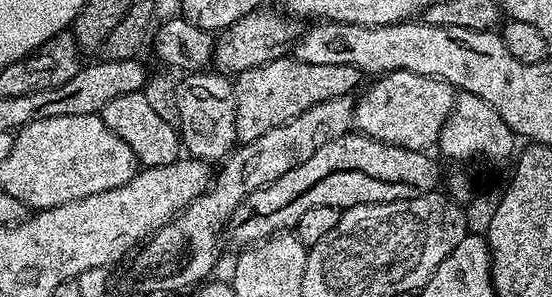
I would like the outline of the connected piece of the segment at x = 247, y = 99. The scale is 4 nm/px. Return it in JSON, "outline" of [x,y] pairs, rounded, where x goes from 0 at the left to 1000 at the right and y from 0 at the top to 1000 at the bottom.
{"outline":[[[525,185],[435,242],[424,273],[429,354],[426,468],[433,478],[464,471],[473,451],[487,451],[487,438],[553,384],[553,370],[596,343],[596,330],[638,320],[652,293],[650,269],[654,249],[639,222],[567,222]]]}

